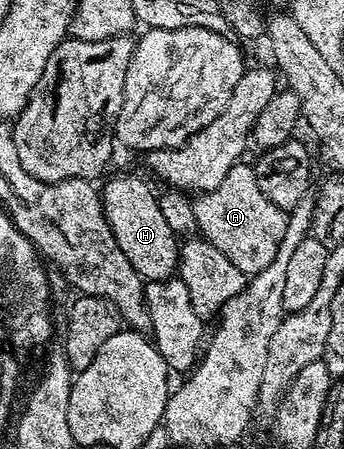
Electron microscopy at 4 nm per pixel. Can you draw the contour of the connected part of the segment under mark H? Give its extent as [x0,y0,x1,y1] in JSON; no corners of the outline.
[100,177,180,282]

